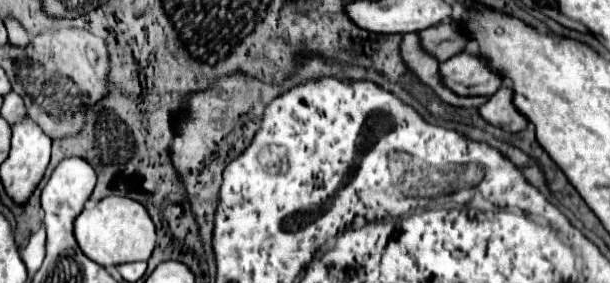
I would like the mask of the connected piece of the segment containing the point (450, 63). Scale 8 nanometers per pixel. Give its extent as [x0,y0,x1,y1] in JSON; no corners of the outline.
[439,52,501,96]

